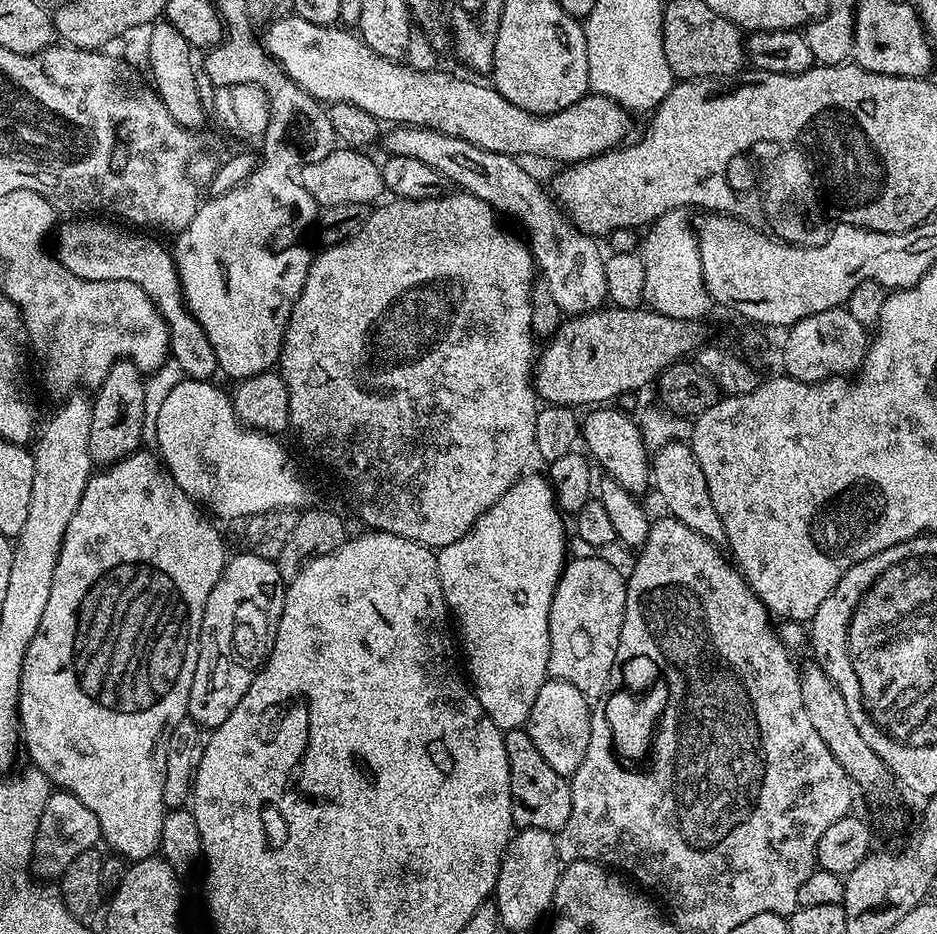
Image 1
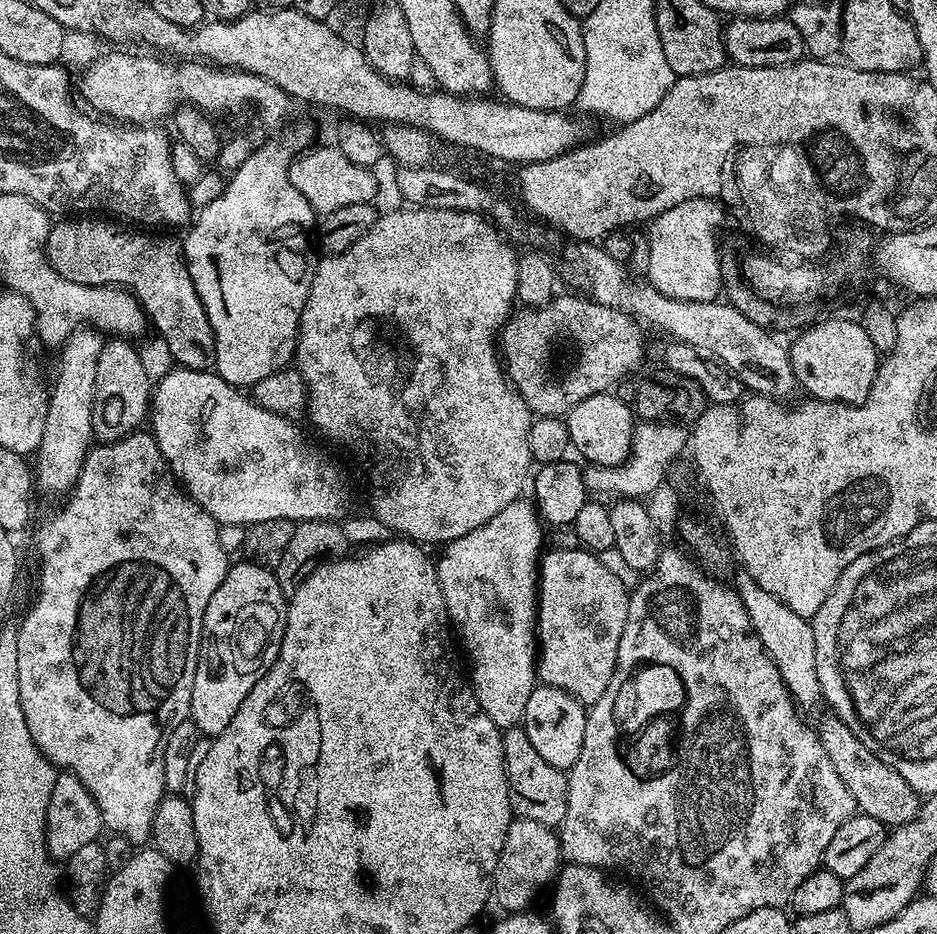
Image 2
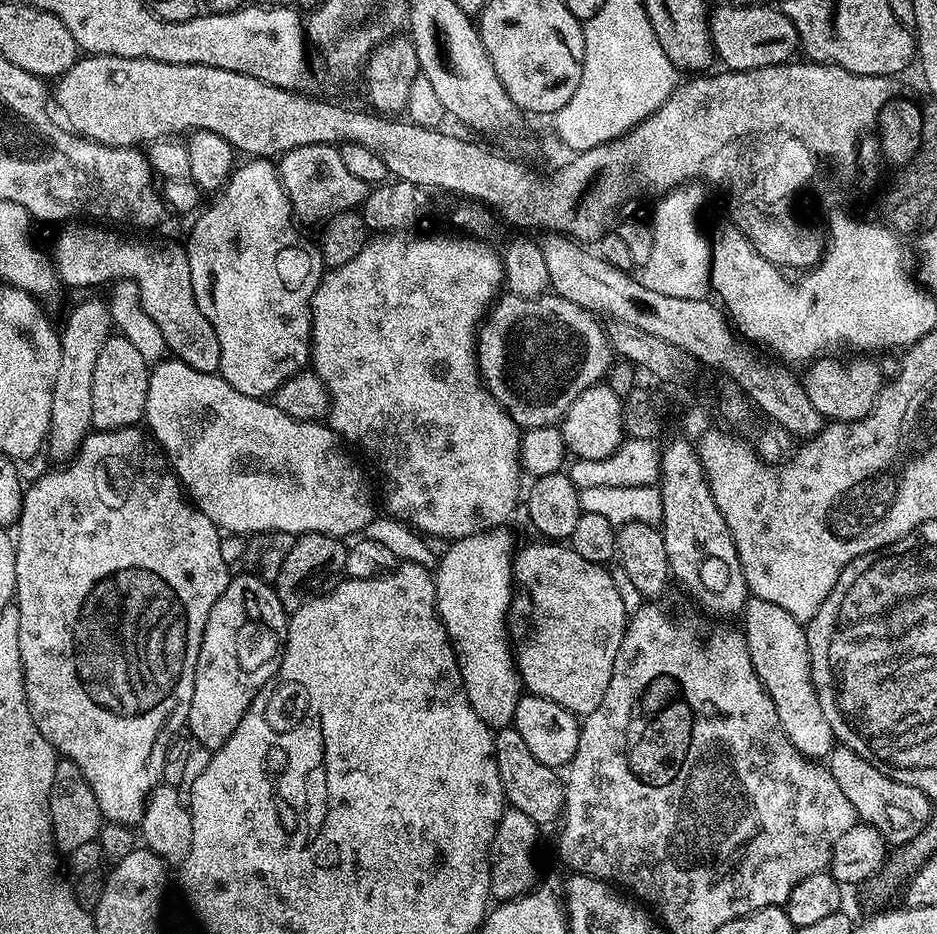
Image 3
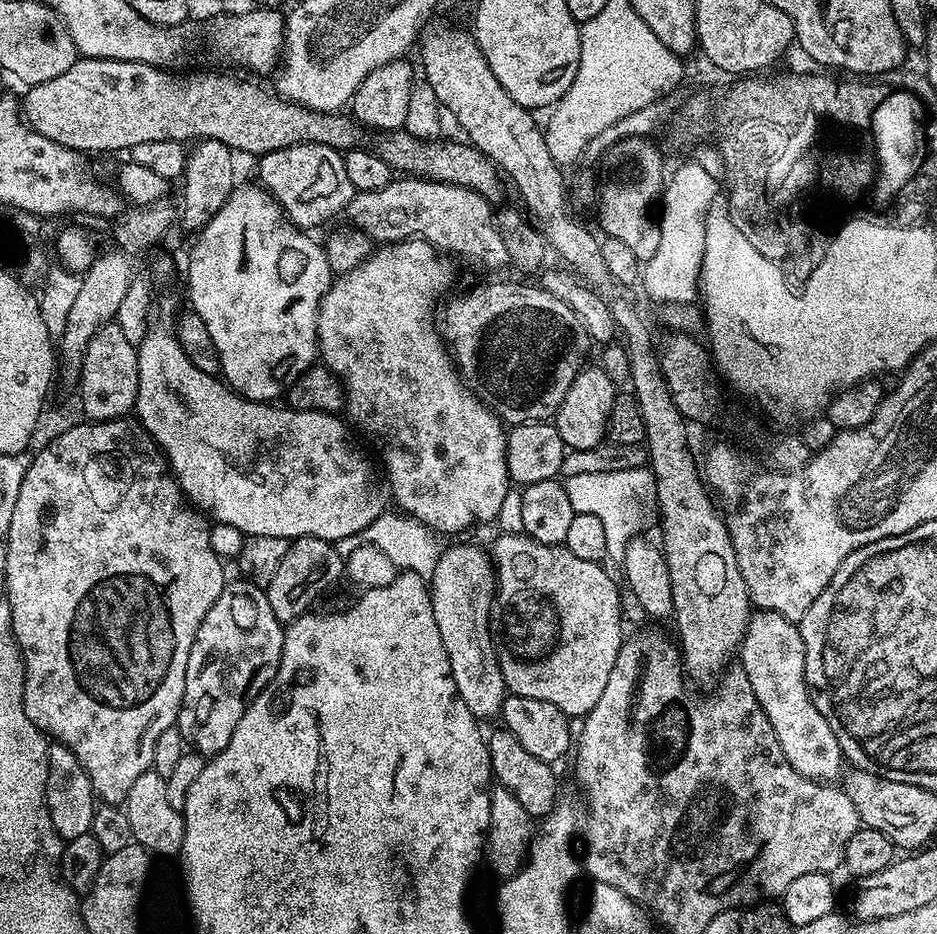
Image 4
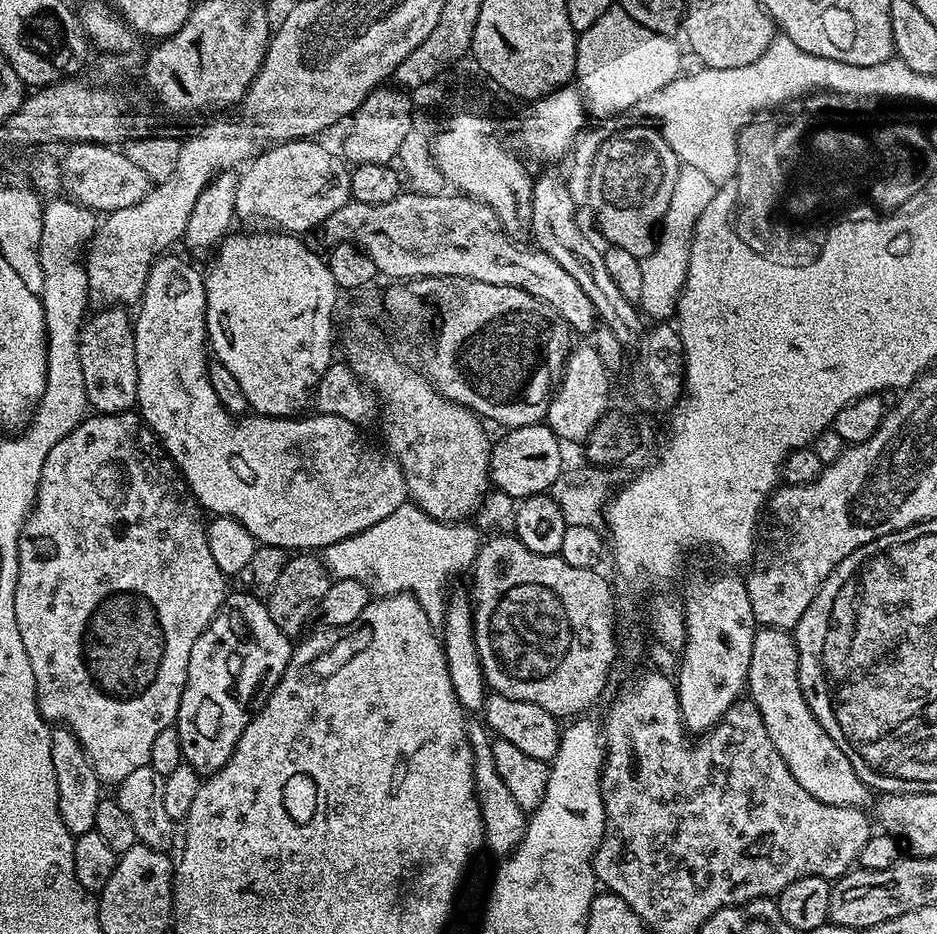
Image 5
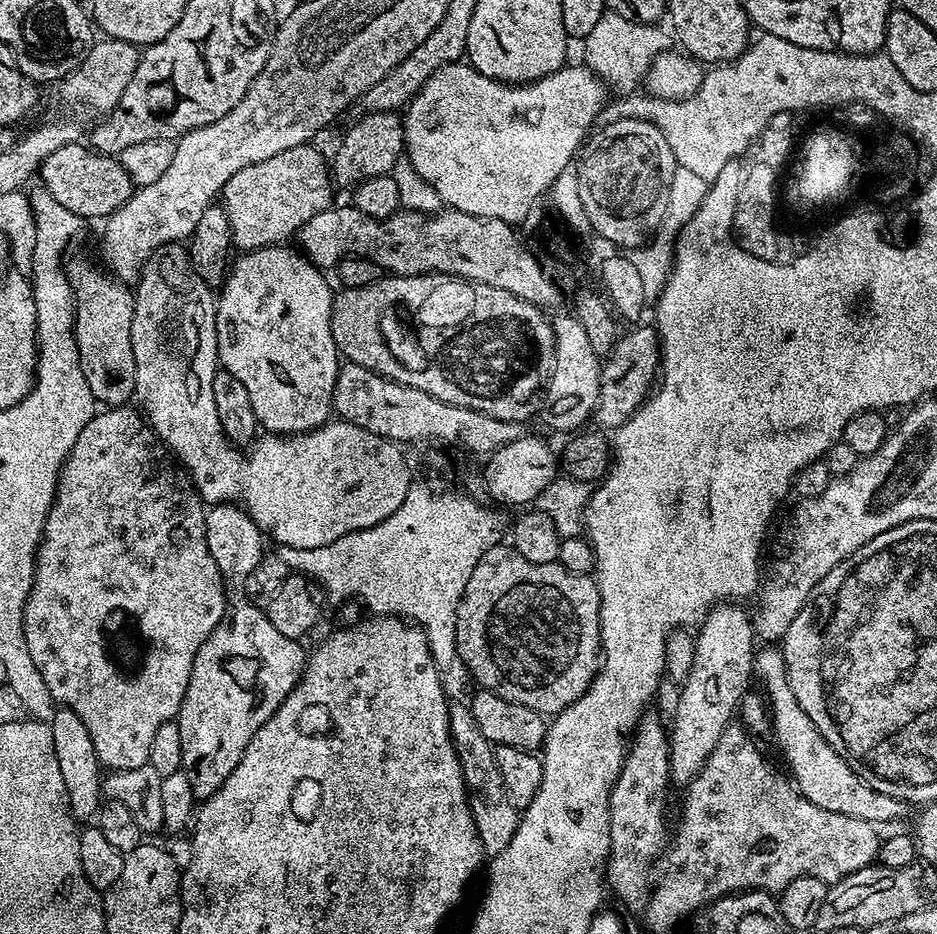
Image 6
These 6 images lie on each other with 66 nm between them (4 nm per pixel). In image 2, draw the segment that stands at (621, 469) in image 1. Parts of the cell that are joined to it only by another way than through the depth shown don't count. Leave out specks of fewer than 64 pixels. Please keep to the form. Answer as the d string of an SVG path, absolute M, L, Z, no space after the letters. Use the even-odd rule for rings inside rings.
M611 391L599 392L569 410L566 423L568 442L588 459L589 465L598 468L617 468L632 455L632 429L634 413L629 405L623 404Z

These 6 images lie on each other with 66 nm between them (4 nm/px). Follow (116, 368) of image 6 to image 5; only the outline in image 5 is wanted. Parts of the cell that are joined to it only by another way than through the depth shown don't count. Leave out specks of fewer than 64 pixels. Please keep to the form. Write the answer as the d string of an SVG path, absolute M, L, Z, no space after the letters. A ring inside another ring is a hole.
M104 306L101 312L93 311L87 317L80 333L80 361L82 362L82 378L86 386L88 403L97 413L127 412L137 407L138 394L138 362L134 354L134 320L127 316L120 306Z

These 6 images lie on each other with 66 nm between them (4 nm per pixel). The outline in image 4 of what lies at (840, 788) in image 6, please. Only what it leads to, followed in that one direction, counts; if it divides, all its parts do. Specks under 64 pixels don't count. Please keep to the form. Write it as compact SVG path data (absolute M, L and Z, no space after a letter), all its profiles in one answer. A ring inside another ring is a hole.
M753 611L744 643L738 649L739 656L744 662L742 670L748 675L756 700L764 707L764 713L774 726L774 734L789 762L813 780L839 781L842 776L842 753L834 730L830 730L830 722L822 718L808 690L806 650L799 627L777 612Z

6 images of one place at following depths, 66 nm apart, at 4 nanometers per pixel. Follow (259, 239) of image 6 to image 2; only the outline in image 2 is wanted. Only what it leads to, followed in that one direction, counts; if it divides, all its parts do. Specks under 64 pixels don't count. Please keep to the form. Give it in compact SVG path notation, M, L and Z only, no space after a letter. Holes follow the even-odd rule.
M339 147L332 148L316 148L305 151L303 154L295 157L288 166L288 177L294 186L294 190L298 190L298 194L302 196L312 208L313 213L325 216L334 210L338 210L341 206L358 206L359 204L372 204L376 196L376 172L370 168L362 166L354 166L354 162L350 162L346 158L346 154L342 154Z

